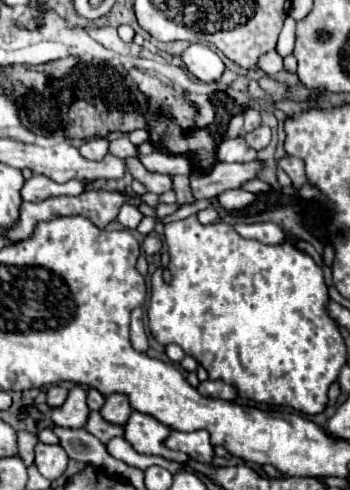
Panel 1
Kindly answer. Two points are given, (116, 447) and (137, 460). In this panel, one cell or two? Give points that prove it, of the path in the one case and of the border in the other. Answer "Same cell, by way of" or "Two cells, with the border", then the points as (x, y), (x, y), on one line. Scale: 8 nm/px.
Same cell, by way of (127, 454)

